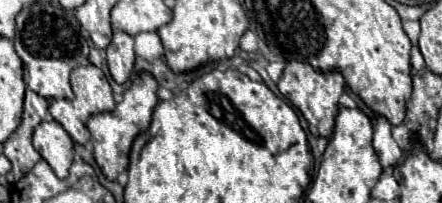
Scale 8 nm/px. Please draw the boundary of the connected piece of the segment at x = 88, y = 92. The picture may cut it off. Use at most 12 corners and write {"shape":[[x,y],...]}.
{"shape":[[73,70],[75,100],[51,100],[49,112],[85,144],[89,116],[113,110],[105,74]]}

